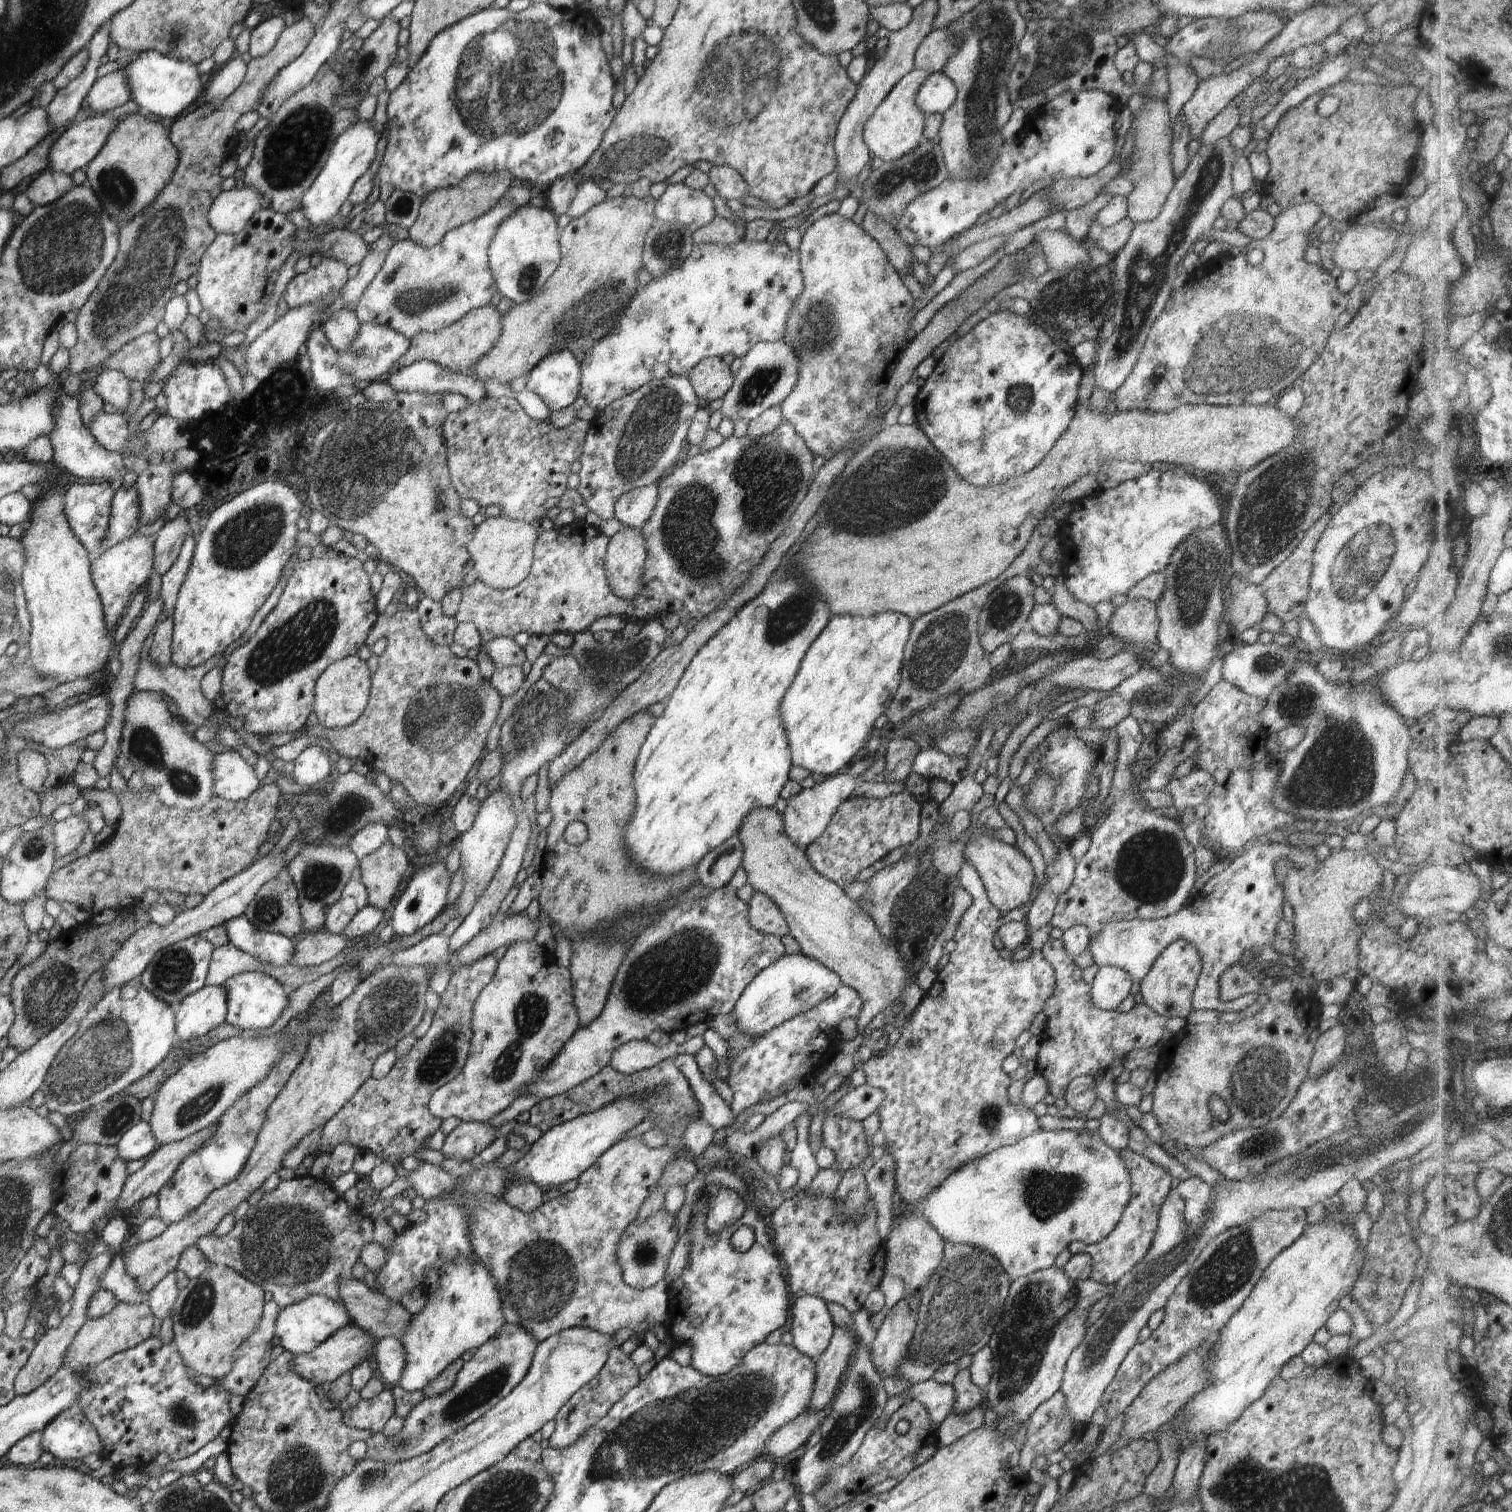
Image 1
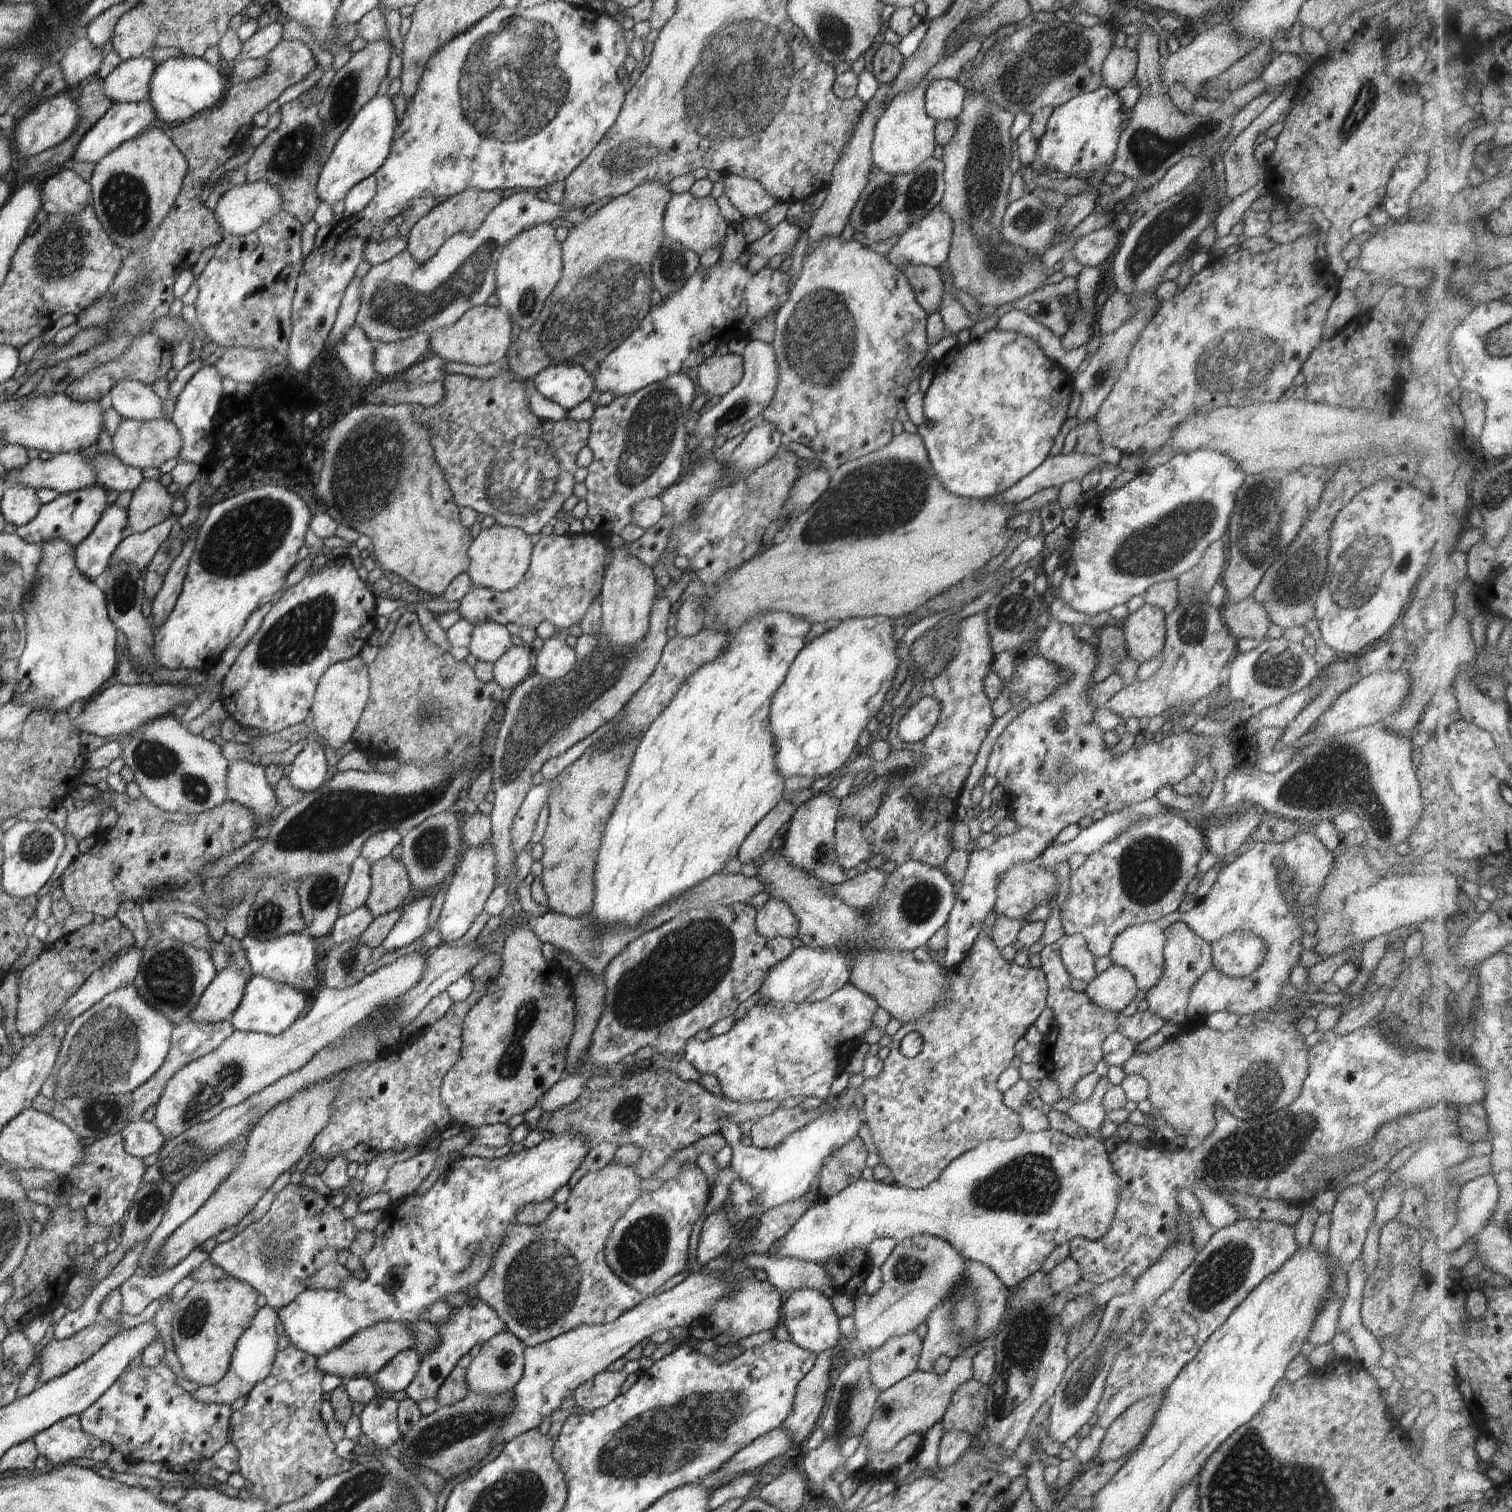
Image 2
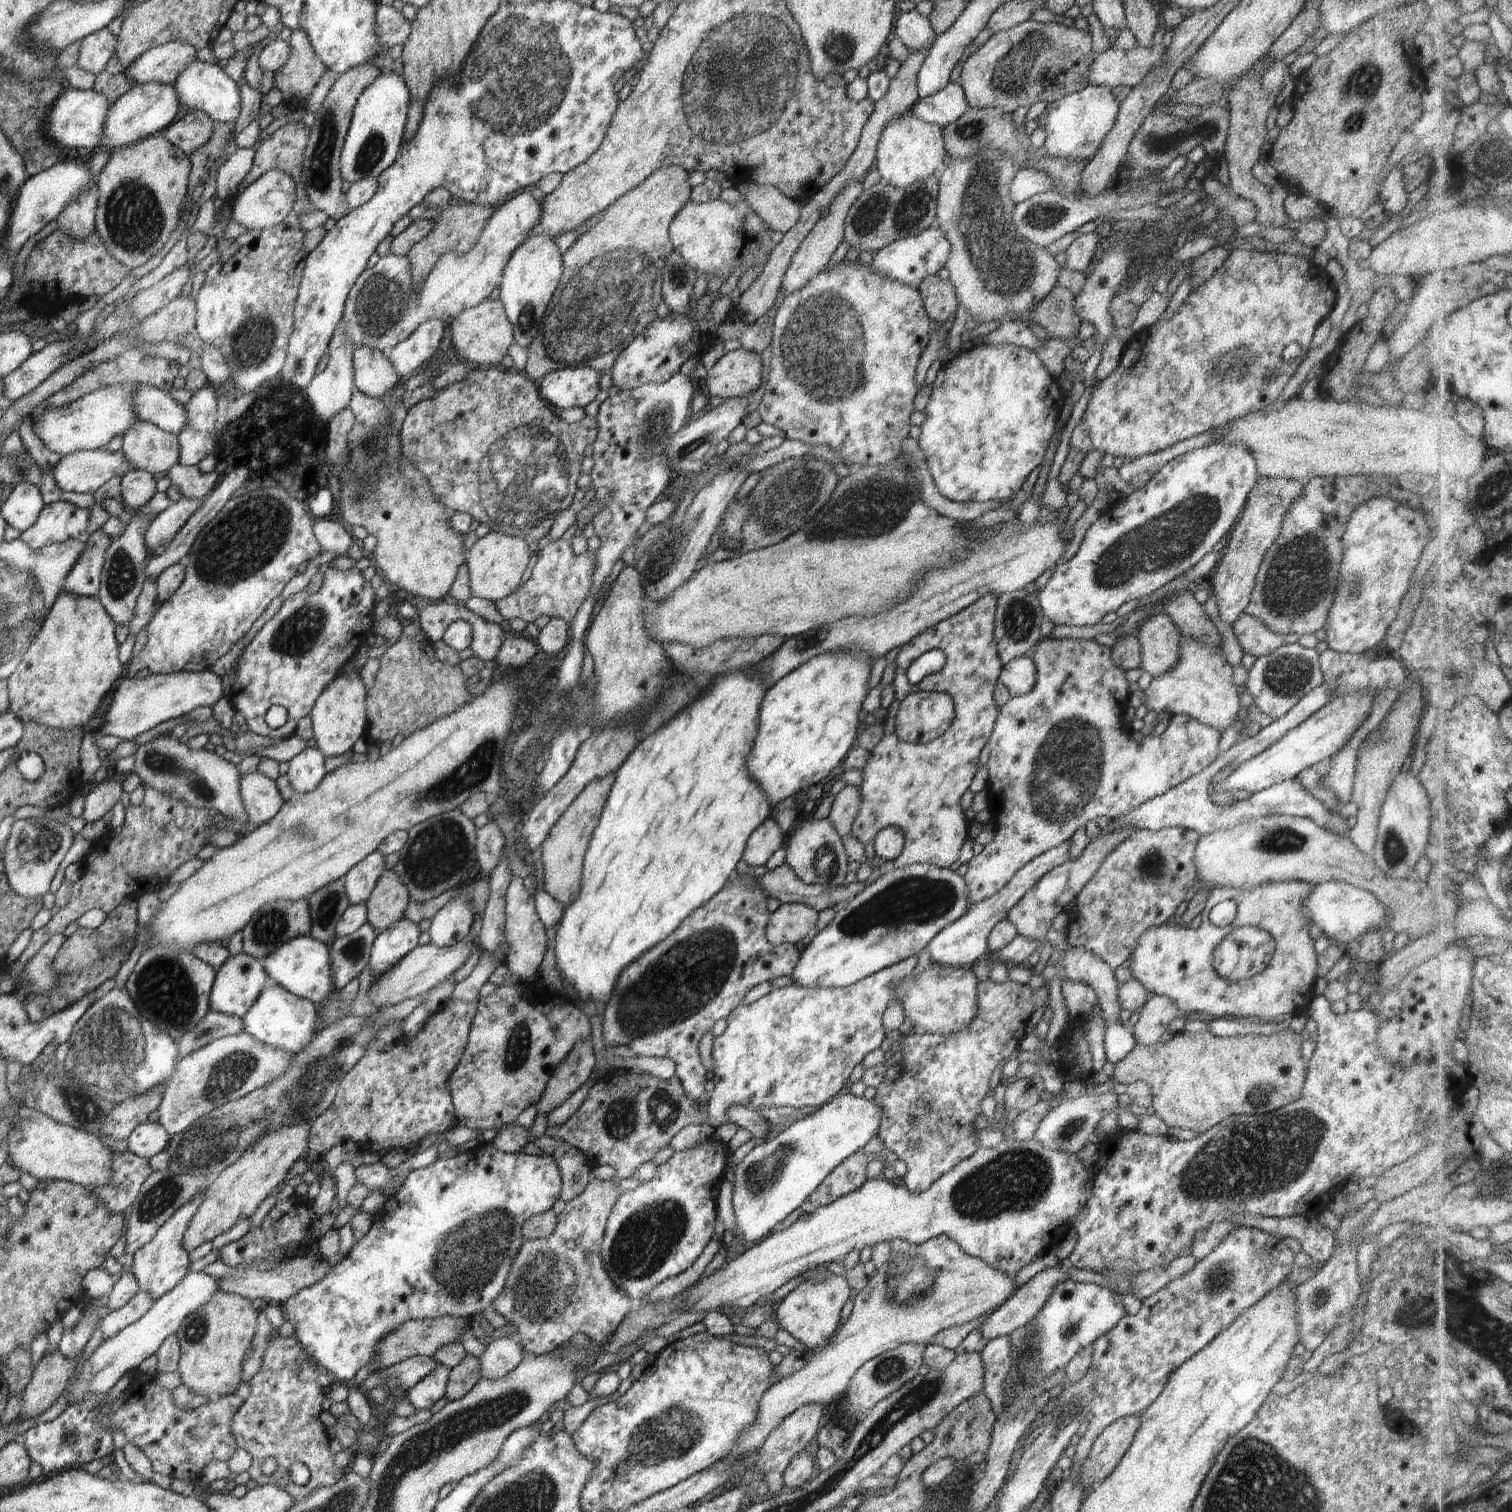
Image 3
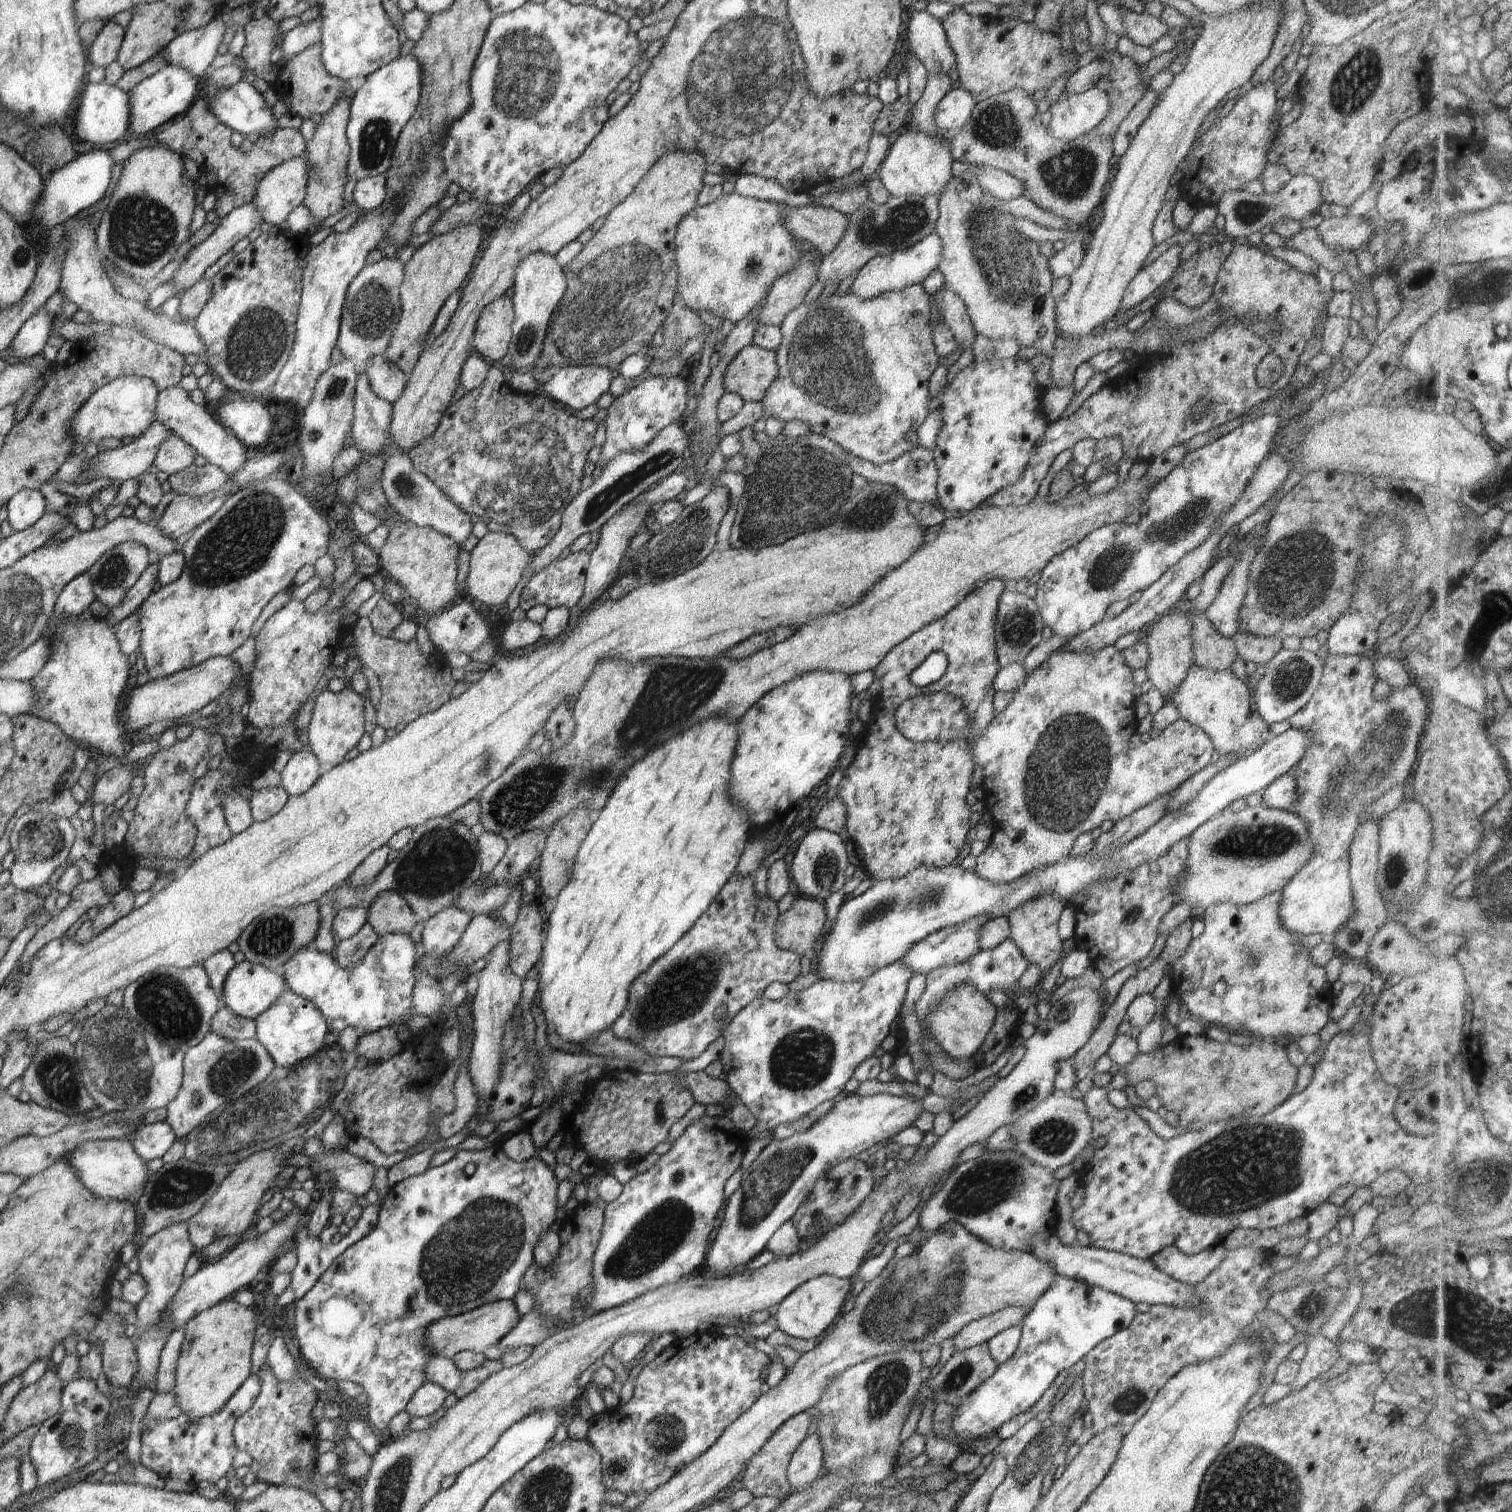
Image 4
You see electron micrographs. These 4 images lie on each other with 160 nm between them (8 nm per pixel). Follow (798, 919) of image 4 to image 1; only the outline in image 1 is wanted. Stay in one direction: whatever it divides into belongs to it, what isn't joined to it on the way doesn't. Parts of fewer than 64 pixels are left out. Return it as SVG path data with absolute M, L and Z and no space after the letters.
M755 891L748 905L748 922L760 932L783 937L790 935L780 907L767 895Z

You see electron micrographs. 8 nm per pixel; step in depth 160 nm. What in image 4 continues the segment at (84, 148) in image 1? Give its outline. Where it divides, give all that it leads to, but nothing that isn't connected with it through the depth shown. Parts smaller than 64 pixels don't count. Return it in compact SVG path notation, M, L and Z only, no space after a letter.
M168 65L151 77L137 84L128 95L129 102L129 135L142 137L154 128L186 112L192 101L198 96L198 79L186 69Z

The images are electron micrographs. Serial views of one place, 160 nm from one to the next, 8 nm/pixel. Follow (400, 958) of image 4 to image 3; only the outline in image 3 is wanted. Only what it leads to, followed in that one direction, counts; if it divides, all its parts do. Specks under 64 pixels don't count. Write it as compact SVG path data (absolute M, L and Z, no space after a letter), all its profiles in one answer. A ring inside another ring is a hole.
M402 918L377 935L369 956L372 979L392 968L403 956L416 948L420 934L418 923ZM308 934L286 941L260 961L271 982L276 982L296 996L320 1004L330 998L332 992L335 992L332 984L329 945L310 937Z

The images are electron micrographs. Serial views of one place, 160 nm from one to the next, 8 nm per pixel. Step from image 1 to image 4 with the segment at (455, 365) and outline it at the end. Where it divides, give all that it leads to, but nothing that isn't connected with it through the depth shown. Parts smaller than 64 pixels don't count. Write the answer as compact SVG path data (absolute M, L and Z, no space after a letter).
M498 297L489 302L478 315L470 344L473 352L489 362L498 362L508 352L514 322L513 302L510 297Z

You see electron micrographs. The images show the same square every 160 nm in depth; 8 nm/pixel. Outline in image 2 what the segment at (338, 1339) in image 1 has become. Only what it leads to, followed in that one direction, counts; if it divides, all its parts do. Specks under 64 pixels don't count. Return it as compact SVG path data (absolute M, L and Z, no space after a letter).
M382 1321L355 1332L344 1344L316 1357L317 1369L325 1374L347 1380L356 1376L373 1377L385 1364L404 1349L413 1348L410 1324Z

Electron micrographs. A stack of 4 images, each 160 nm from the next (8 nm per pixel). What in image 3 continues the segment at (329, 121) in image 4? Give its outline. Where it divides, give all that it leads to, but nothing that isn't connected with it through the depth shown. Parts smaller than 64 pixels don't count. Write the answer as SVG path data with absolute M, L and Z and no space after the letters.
M372 61L359 64L344 74L338 75L325 100L315 107L315 121L311 129L304 154L302 167L302 186L306 189L315 210L324 211L330 218L339 221L351 211L342 193L342 177L338 165L341 150L351 123L354 107L362 91L370 86L381 74Z

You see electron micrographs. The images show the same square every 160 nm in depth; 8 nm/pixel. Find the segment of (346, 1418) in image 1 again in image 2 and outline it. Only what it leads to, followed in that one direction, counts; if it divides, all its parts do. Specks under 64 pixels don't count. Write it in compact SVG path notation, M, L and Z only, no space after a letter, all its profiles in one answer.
M375 1394L358 1416L361 1432L377 1448L404 1439L397 1425L397 1404L397 1400L392 1397L383 1398Z

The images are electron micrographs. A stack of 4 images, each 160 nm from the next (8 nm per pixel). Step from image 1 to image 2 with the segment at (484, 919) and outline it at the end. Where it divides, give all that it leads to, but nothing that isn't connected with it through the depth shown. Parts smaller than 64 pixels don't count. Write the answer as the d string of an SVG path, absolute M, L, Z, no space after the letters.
M544 780L542 784L531 788L518 809L511 828L511 845L515 857L524 851L526 844L531 842L541 806L547 803L550 787L551 780Z

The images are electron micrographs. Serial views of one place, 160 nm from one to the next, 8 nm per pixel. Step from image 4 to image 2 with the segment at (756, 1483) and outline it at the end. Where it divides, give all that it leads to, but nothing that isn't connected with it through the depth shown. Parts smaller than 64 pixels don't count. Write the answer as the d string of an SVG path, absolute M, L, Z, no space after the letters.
M838 1349L821 1352L812 1370L798 1383L792 1412L782 1424L782 1427L790 1431L794 1447L805 1438L808 1439L818 1426L830 1386L828 1373L836 1364L835 1353Z

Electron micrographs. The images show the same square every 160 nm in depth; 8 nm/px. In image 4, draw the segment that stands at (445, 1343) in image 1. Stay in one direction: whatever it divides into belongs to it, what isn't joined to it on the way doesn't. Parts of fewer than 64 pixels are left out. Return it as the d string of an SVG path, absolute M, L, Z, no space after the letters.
M424 1381L422 1386L410 1397L405 1411L410 1417L436 1419L443 1412L442 1405L448 1395L449 1392L445 1388Z

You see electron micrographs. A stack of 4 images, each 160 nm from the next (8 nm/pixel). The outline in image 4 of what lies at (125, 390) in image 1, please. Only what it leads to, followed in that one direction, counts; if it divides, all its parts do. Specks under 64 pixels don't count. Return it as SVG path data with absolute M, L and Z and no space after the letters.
M179 384L159 391L155 406L155 420L169 428L186 444L193 446L197 454L204 456L208 463L220 467L229 478L245 465L253 452L218 420L215 420L206 411L205 405L194 403L188 392L184 391Z

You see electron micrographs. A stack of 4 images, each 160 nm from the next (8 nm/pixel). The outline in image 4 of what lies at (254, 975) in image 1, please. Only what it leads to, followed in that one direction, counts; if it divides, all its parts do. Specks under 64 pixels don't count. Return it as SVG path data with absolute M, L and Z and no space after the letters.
M289 988L254 1020L255 1039L264 1045L272 1060L284 1068L296 1065L298 1062L306 1063L306 1058L327 1046L334 1035L329 1020L320 1009L312 1001L298 996Z

